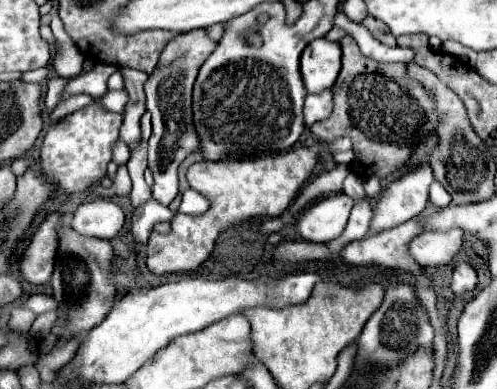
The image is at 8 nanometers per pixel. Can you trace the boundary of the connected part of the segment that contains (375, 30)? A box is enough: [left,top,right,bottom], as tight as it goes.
[363,17,397,45]

